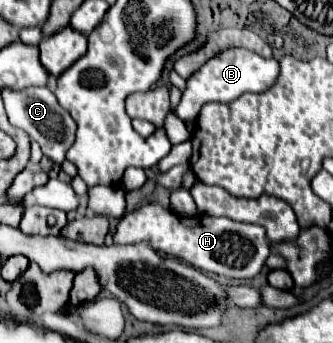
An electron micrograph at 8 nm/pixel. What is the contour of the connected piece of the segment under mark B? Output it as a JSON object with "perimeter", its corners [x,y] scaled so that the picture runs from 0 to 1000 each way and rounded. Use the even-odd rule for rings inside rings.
{"perimeter":[[[691,140],[679,152],[661,152],[637,175],[625,175],[589,216],[565,227],[559,262],[529,315],[529,332],[547,350],[583,350],[601,315],[625,297],[697,297],[733,268],[799,268],[799,257],[817,257],[823,233],[835,233],[829,169],[787,169],[769,152],[751,152],[733,140]]]}

